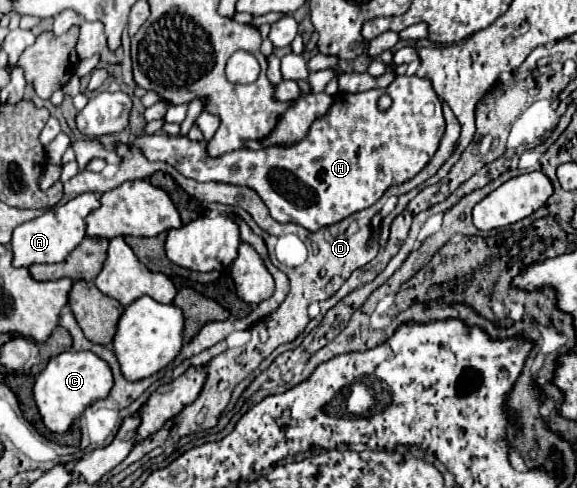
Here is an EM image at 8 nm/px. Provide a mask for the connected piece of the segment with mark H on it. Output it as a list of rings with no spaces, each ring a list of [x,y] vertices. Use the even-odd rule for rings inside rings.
[[[398,75],[394,83],[386,89],[348,93],[348,99],[346,95],[336,93],[328,113],[318,117],[310,125],[306,137],[294,145],[274,145],[274,147],[264,147],[260,151],[236,149],[220,157],[208,155],[206,141],[190,141],[188,137],[182,137],[182,135],[170,137],[170,135],[156,133],[156,135],[136,139],[134,145],[140,147],[150,161],[164,161],[184,177],[190,177],[196,181],[220,181],[220,183],[250,187],[260,195],[260,199],[270,209],[270,215],[278,223],[298,223],[308,231],[318,231],[322,227],[328,227],[346,219],[356,211],[362,211],[374,205],[388,187],[410,181],[416,173],[420,173],[436,153],[438,143],[444,135],[444,127],[446,125],[442,117],[442,103],[436,91],[432,89],[432,83],[418,75],[412,75],[412,77]],[[384,93],[388,93],[394,99],[394,103],[390,105],[390,109],[380,111],[378,99]]]

